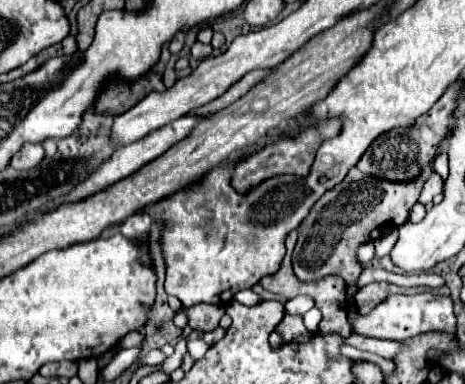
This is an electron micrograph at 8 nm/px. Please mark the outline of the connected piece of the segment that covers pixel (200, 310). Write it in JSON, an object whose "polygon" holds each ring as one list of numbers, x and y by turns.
{"polygon":[[200,303,192,305,186,309,186,315,188,315,188,325,196,331,212,331,218,327,218,321,220,317,225,314,224,306,210,305,207,303]]}

